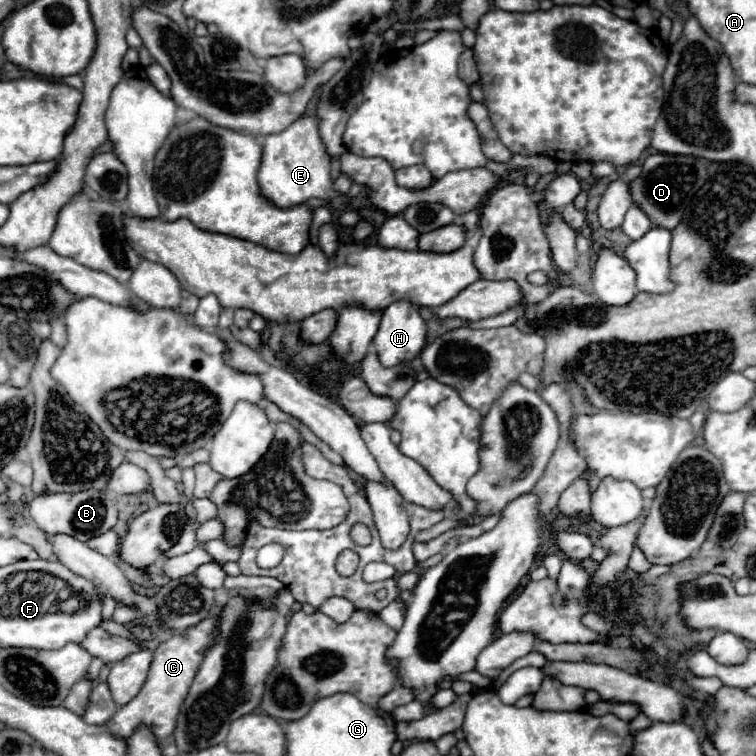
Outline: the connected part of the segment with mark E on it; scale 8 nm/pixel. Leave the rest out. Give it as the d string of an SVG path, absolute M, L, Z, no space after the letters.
M301 116L293 126L279 134L269 134L263 142L263 160L259 168L259 186L267 200L279 208L289 208L309 198L329 198L331 206L343 208L347 200L343 194L331 190L331 158L319 136L319 118Z

